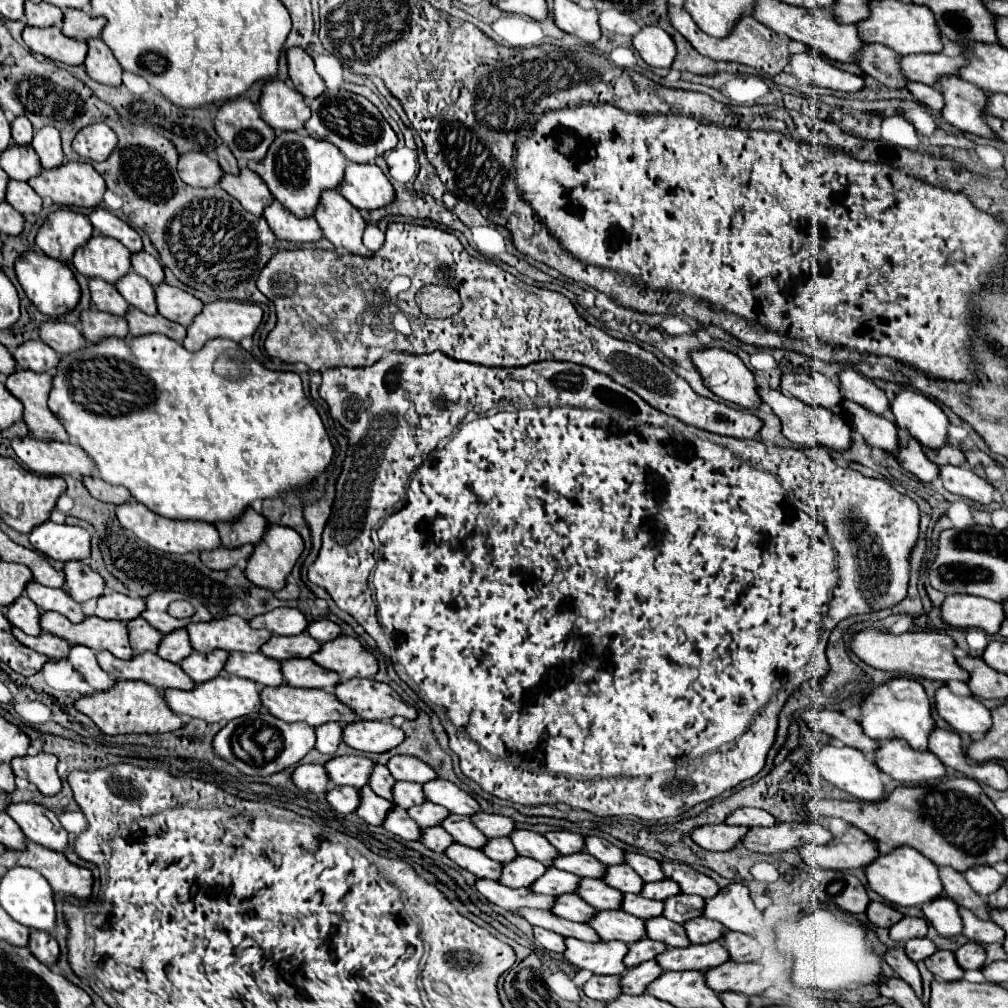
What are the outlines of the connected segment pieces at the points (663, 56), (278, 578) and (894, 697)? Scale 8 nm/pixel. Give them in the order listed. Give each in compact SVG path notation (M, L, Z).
M645 26L637 36L633 36L633 46L653 68L671 68L677 56L673 38L657 26Z
M271 526L245 568L247 578L267 590L283 590L287 576L303 554L303 538L287 526Z
M895 678L879 688L875 688L861 704L861 726L873 736L873 740L893 740L903 738L913 750L927 752L929 734L935 730L935 720L931 716L931 704L927 700L925 688L911 678Z

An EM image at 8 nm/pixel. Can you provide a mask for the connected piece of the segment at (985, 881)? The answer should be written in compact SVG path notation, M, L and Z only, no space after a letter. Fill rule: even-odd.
M975 866L975 868L969 868L963 876L971 884L971 888L977 894L981 894L981 896L989 896L989 894L997 892L1005 884L1005 880L1007 880L1007 876L999 874L991 866Z

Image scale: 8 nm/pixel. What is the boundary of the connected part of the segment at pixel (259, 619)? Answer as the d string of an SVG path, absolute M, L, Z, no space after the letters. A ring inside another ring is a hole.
M275 608L249 620L253 628L265 628L277 636L301 634L307 628L307 618L297 608Z

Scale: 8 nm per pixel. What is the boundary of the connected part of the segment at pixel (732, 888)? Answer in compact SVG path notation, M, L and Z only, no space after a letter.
M733 882L717 896L705 900L703 916L721 922L727 930L737 930L753 936L763 923L763 913L755 908L747 886Z

